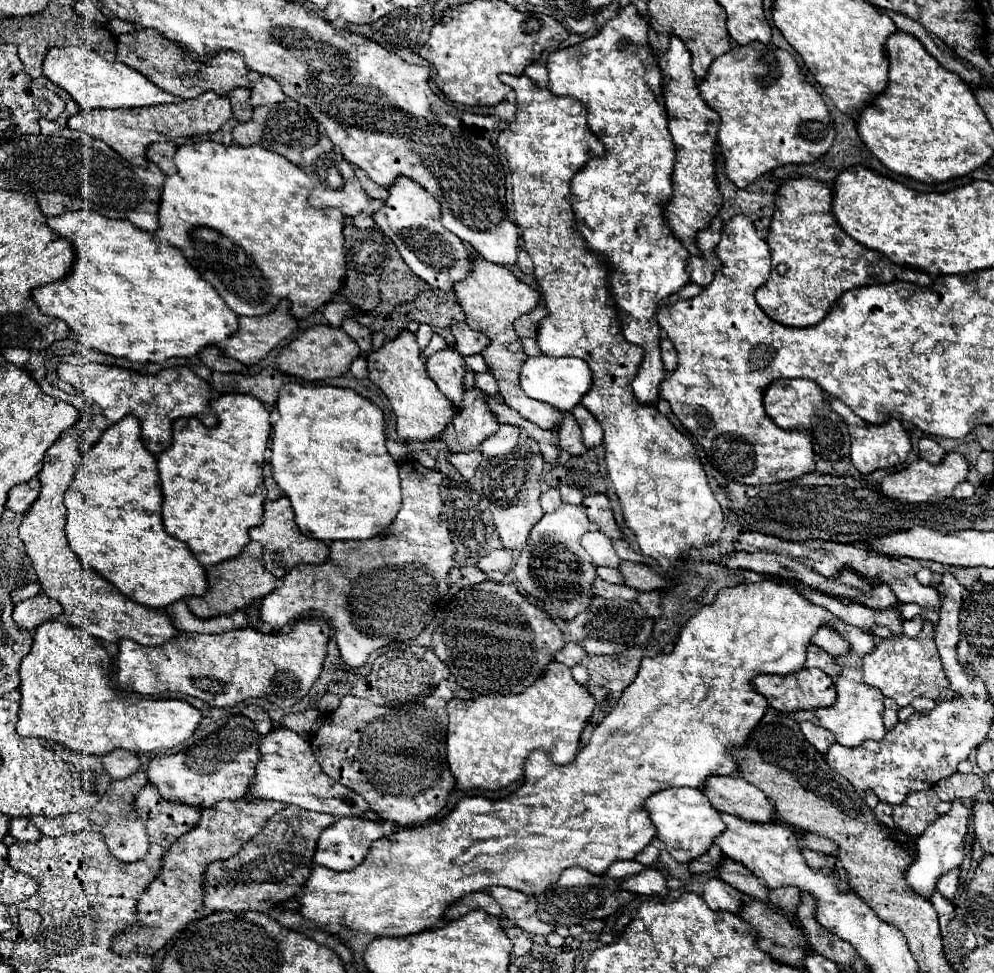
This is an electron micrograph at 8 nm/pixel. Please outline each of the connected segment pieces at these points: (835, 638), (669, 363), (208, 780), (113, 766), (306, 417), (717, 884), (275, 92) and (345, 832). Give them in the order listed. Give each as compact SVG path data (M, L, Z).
M822 626L812 636L812 644L820 646L822 650L826 650L832 656L842 656L842 654L850 652L850 644L846 644L846 640L840 638L832 626Z
M664 338L662 342L660 342L660 348L662 348L662 362L664 362L664 368L666 370L670 370L670 372L674 372L678 366L678 352L674 350L674 346L672 346L672 342L668 340L668 338Z
M248 718L236 726L222 726L178 754L152 758L146 768L148 782L158 788L164 800L182 802L198 810L210 808L220 800L240 800L246 794L246 784L254 778L254 768L260 758L258 740L260 734Z
M112 750L110 754L104 754L102 764L104 764L106 774L112 780L126 778L126 776L130 776L134 770L138 770L142 766L138 756L134 752L128 752L128 750Z
M300 384L282 386L276 408L280 418L272 428L272 472L276 484L292 502L296 524L302 534L334 542L366 540L386 530L400 510L400 476L398 464L392 460L384 444L382 410L350 388Z
M708 878L704 884L702 898L706 900L706 904L710 908L728 910L734 914L740 912L740 906L744 902L742 894L738 890L734 890L730 884L726 884L722 878Z
M260 76L260 80L252 88L252 104L262 106L262 104L276 104L284 102L286 96L280 90L280 84L272 76Z
M340 818L326 832L320 834L314 866L326 866L330 870L356 868L366 852L368 844L382 838L382 826L360 818Z

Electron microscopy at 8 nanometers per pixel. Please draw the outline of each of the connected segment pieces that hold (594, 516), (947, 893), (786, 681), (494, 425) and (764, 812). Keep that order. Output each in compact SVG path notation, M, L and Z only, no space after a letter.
M590 494L590 496L584 498L582 506L588 514L588 520L592 524L596 524L602 534L606 534L608 538L622 538L622 532L618 530L618 526L614 522L606 494Z
M958 868L952 870L950 874L944 874L944 876L938 880L936 890L938 890L946 900L954 900L956 886L958 886Z
M804 668L794 674L786 676L772 676L772 674L760 674L752 680L752 686L768 700L768 704L782 712L798 712L798 710L816 710L816 708L828 708L836 700L836 690L832 678L818 670L818 668Z
M472 388L464 394L462 408L452 418L452 424L458 442L468 450L478 448L488 436L498 432L498 422L486 406L484 392L480 388Z
M710 776L700 788L702 794L720 812L736 814L752 822L770 822L772 802L744 778L736 776Z

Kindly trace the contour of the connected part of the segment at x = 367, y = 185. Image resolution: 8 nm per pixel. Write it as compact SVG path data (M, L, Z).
M356 170L356 176L360 178L362 188L364 188L364 192L366 192L370 198L380 198L380 200L386 200L386 198L388 198L388 190L382 188L382 186L378 186L376 182L372 182L362 170Z

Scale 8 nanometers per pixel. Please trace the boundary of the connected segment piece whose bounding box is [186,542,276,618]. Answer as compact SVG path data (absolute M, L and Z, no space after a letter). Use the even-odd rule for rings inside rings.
M248 542L248 546L238 554L236 558L230 558L226 562L220 562L216 566L206 568L208 574L208 590L202 596L190 596L186 598L188 608L198 618L212 618L218 614L232 614L236 610L248 608L254 600L264 598L276 588L276 578L264 568L262 562L262 544Z

